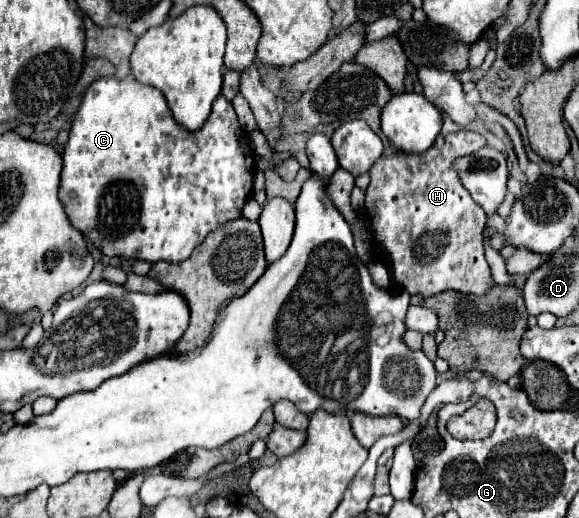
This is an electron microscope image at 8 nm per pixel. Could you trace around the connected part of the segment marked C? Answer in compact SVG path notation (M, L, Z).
M102 77L102 79L94 81L88 87L88 91L84 93L82 105L80 105L78 113L74 115L74 123L72 123L72 129L70 129L70 139L68 139L66 147L64 147L62 159L64 159L64 167L62 167L62 175L60 175L58 197L62 201L62 205L64 205L68 221L72 223L72 227L80 229L84 239L90 239L104 255L110 255L110 257L118 255L118 257L150 261L150 263L156 263L156 261L180 263L180 261L190 257L194 247L200 245L210 231L214 231L216 227L220 227L226 221L242 217L242 207L252 197L254 153L250 151L250 145L248 145L248 133L240 127L232 103L228 99L224 99L224 95L218 95L218 99L214 101L212 113L210 113L208 121L204 123L204 127L192 133L192 131L186 131L182 125L178 125L174 121L172 111L168 109L166 99L164 99L164 95L158 89L154 89L150 85L140 85L132 77L128 77L124 81L118 81L114 77Z

